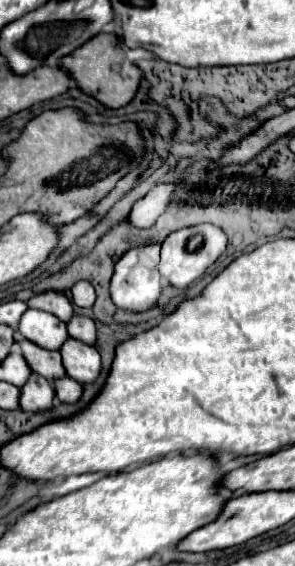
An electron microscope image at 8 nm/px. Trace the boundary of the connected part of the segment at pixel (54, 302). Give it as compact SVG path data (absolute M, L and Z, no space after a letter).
M45 290L45 292L29 298L27 306L35 308L35 310L51 312L63 322L67 322L73 316L73 306L71 306L69 298L65 294L61 294L61 292L55 292L55 290Z

